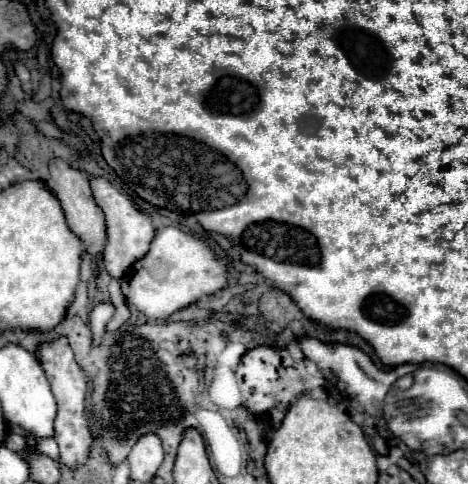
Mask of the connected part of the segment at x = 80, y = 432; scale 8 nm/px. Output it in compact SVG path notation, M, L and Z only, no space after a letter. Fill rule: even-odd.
M58 338L52 344L44 344L40 348L40 360L46 360L46 376L52 386L52 394L58 402L58 416L56 416L56 442L60 446L60 462L78 468L88 458L88 448L92 446L92 434L86 422L84 412L84 396L86 396L86 376L82 374L80 366L74 360L72 348L68 346L66 338Z

